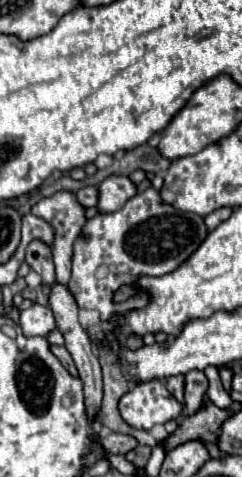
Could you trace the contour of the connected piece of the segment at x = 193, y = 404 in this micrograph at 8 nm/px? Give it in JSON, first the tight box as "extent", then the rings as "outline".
{"extent":[185,372,207,414],"outline":[[[189,372],[185,376],[185,414],[195,414],[203,402],[203,394],[207,392],[207,376],[203,372]]]}

